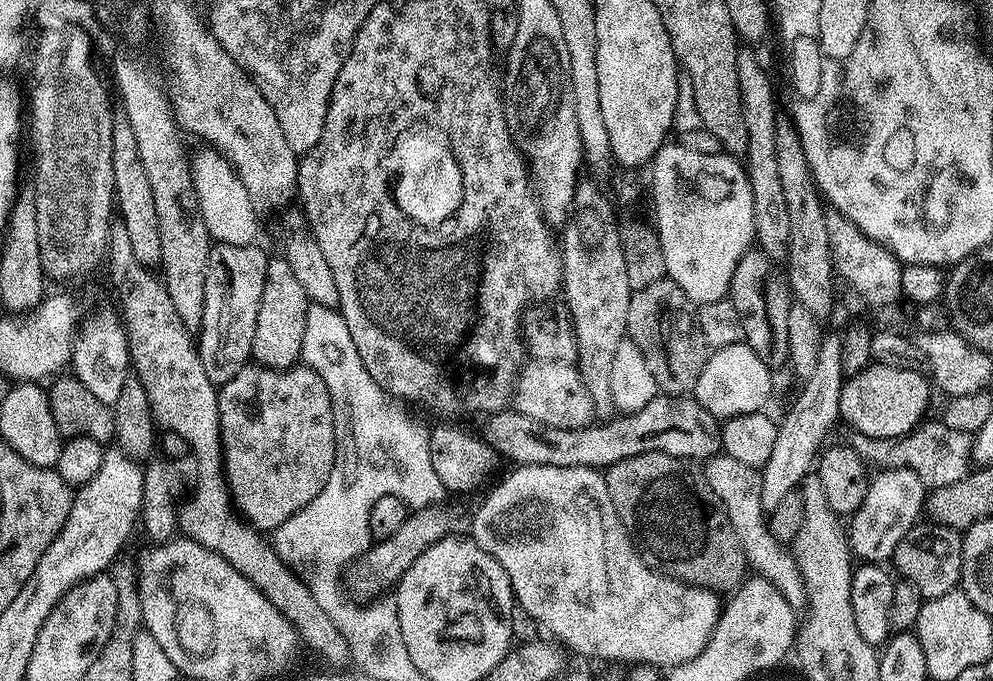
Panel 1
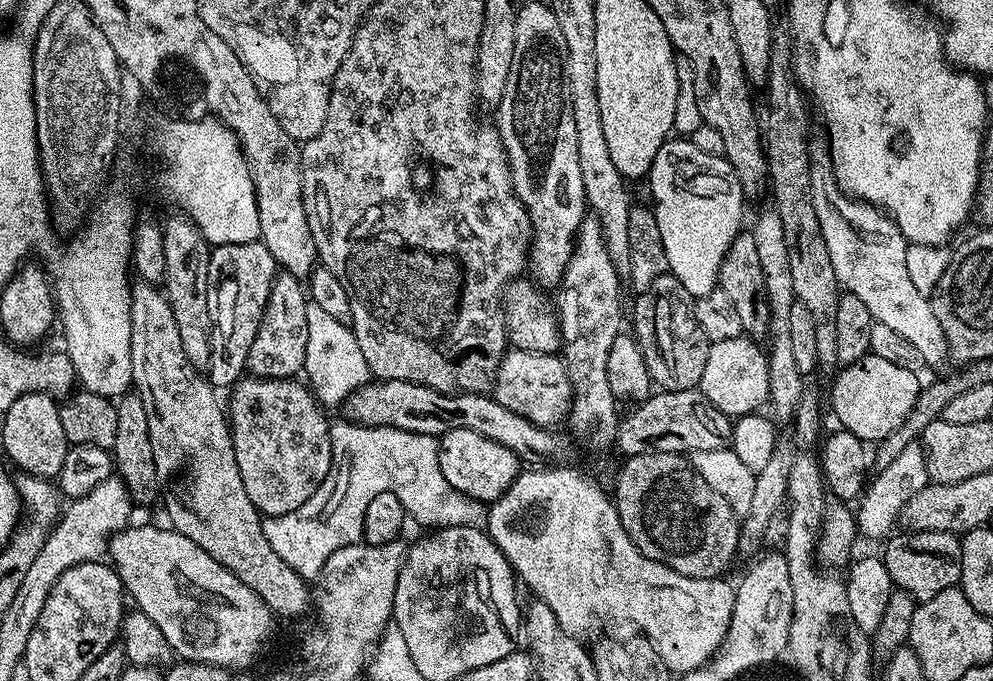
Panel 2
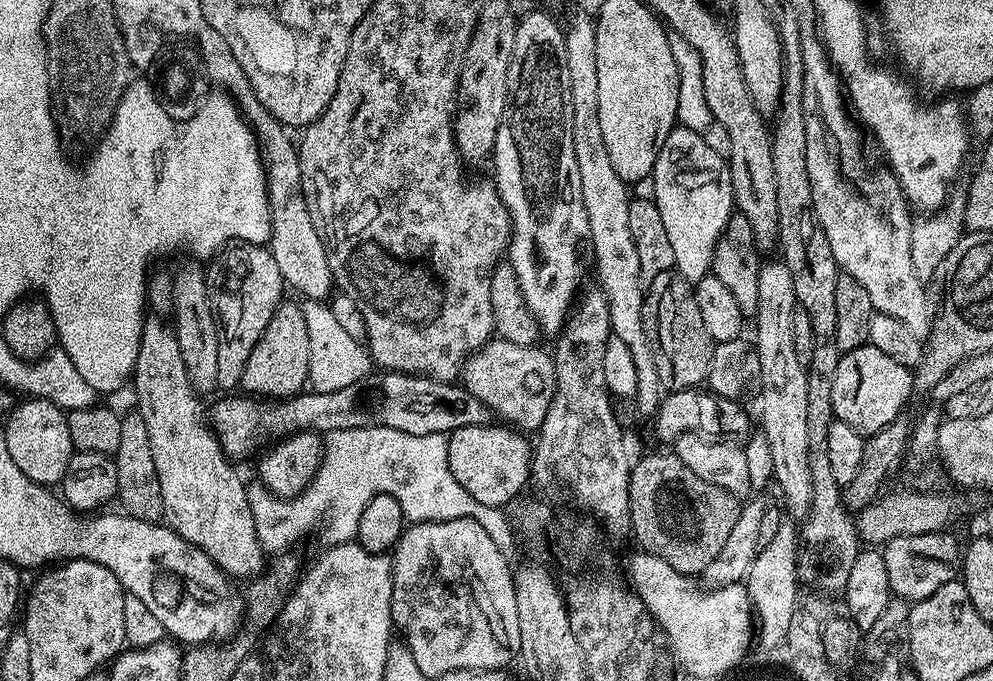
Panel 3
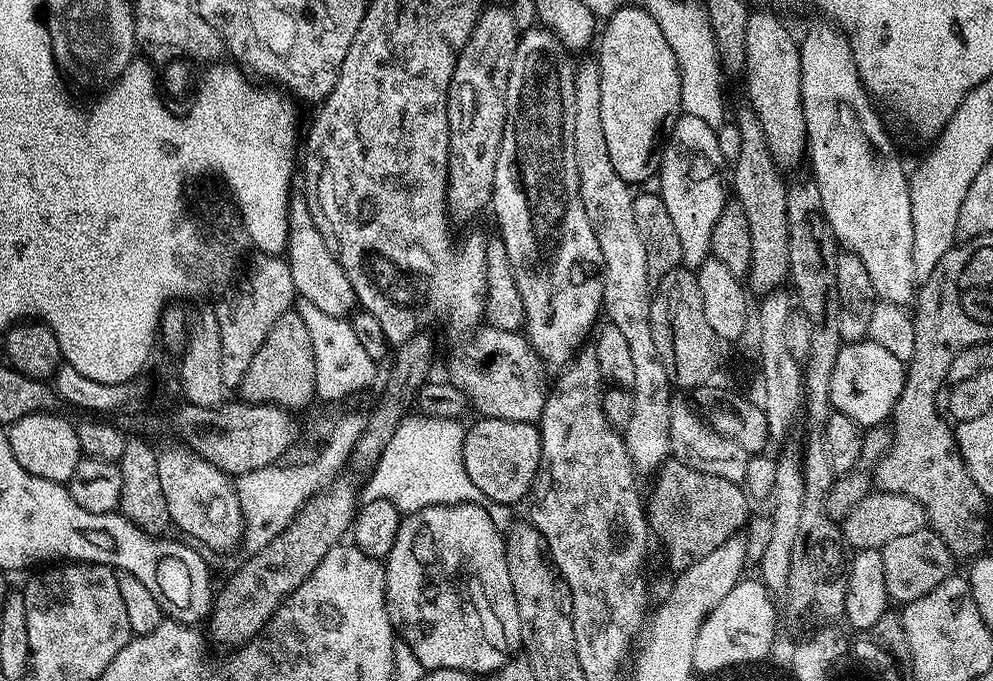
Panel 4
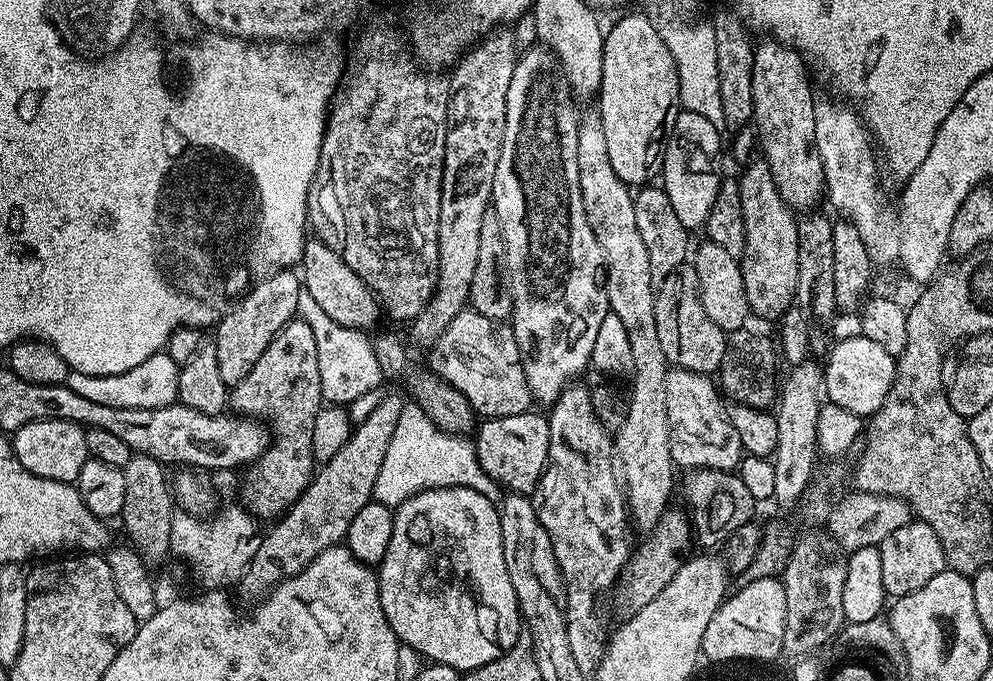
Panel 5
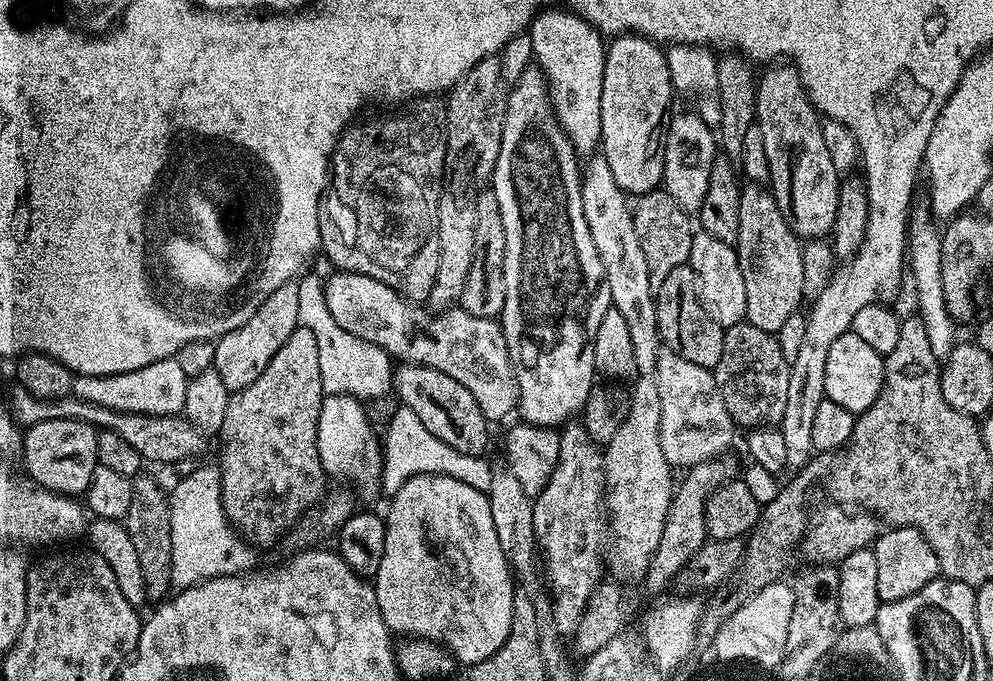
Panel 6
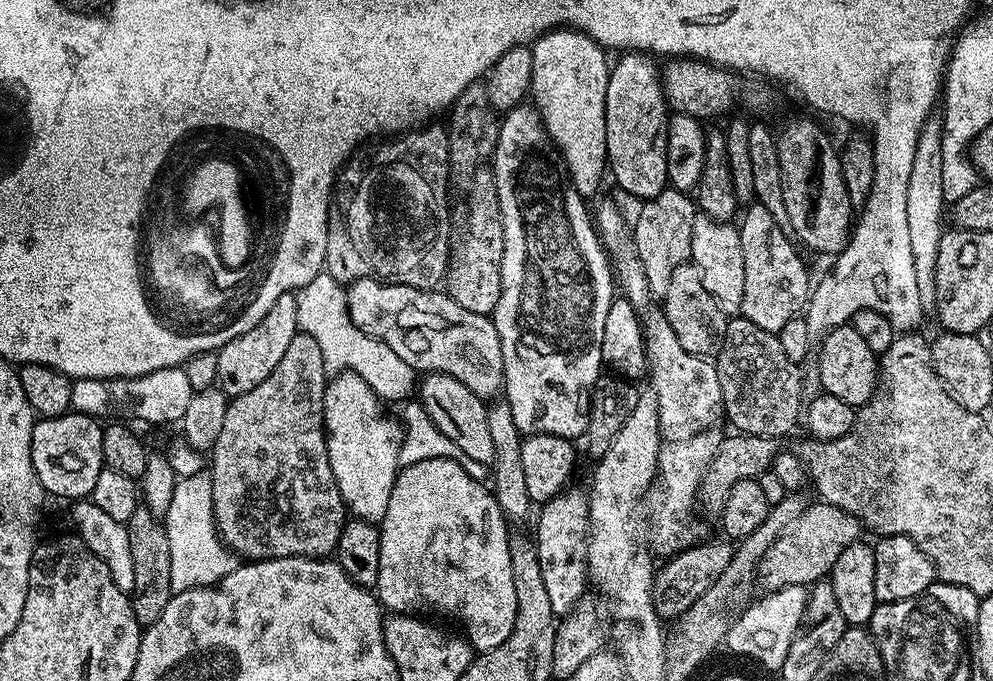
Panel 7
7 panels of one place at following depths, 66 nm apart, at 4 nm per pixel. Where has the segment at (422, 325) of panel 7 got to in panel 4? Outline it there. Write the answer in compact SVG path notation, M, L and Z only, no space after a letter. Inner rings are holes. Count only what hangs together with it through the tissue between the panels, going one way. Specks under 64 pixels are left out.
M296 191L291 193L288 202L286 259L290 266L290 278L294 278L296 295L300 300L314 302L318 310L323 310L331 316L347 317L357 307L354 286L350 286L350 278L346 278L339 260L336 259L335 251L330 247L325 233L321 231L317 221L310 214L308 196ZM481 326L457 344L448 360L447 379L462 390L481 417L527 424L539 421L549 389L546 384L544 388L545 365L528 345L527 335Z

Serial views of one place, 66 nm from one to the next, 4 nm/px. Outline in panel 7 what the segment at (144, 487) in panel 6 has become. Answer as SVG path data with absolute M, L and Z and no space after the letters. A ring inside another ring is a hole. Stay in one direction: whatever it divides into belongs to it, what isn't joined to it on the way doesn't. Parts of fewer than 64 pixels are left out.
M146 506L136 508L127 525L134 561L134 590L130 599L135 620L145 628L162 616L174 595L170 582L170 544L165 526Z

